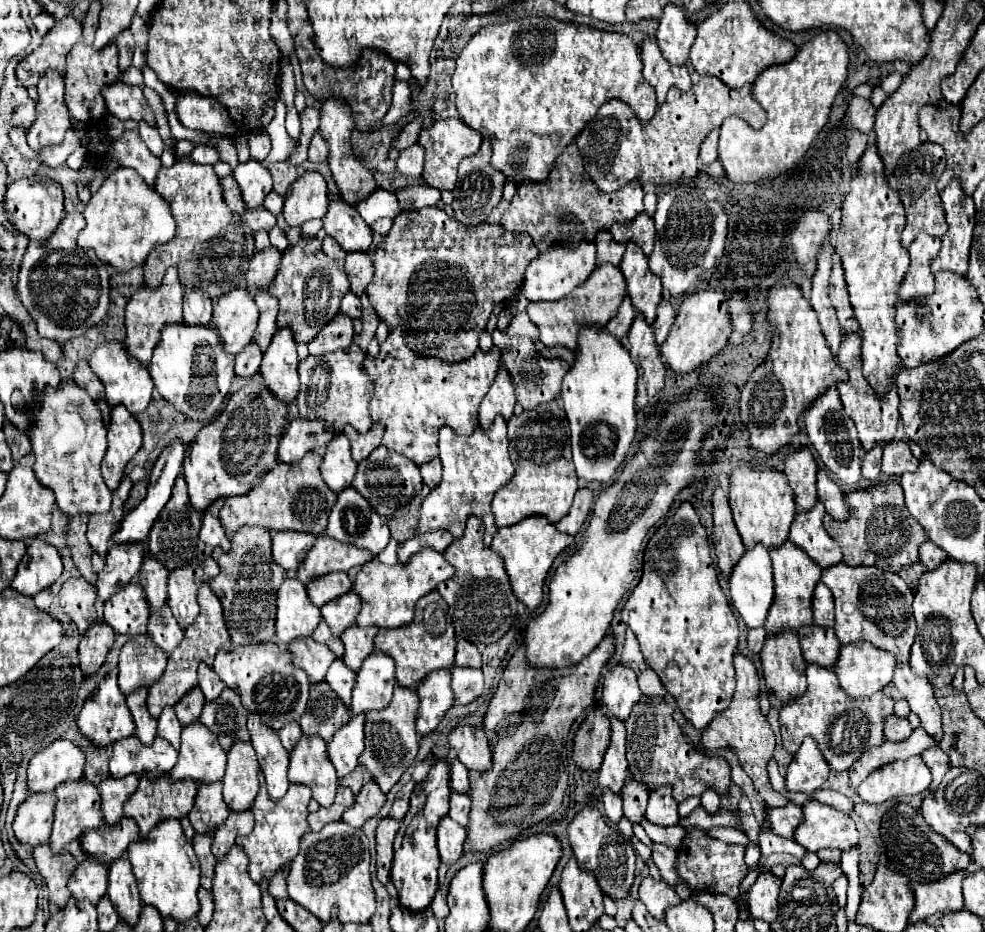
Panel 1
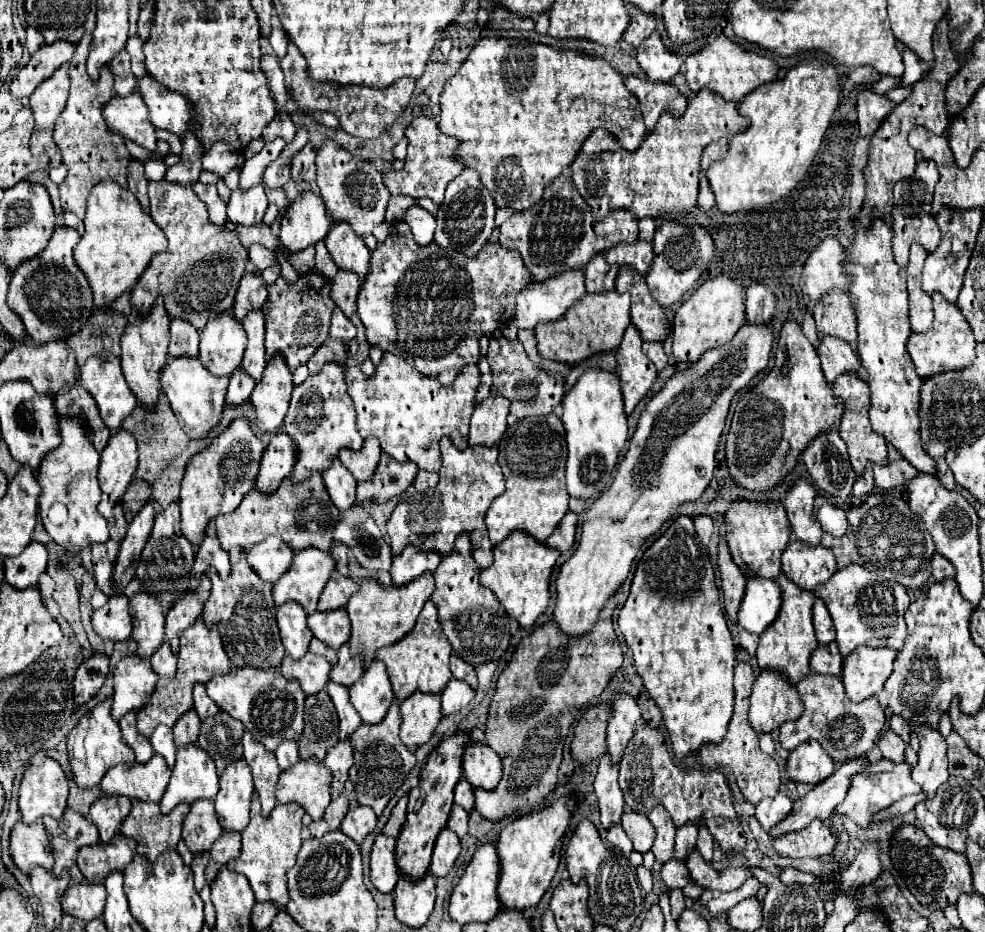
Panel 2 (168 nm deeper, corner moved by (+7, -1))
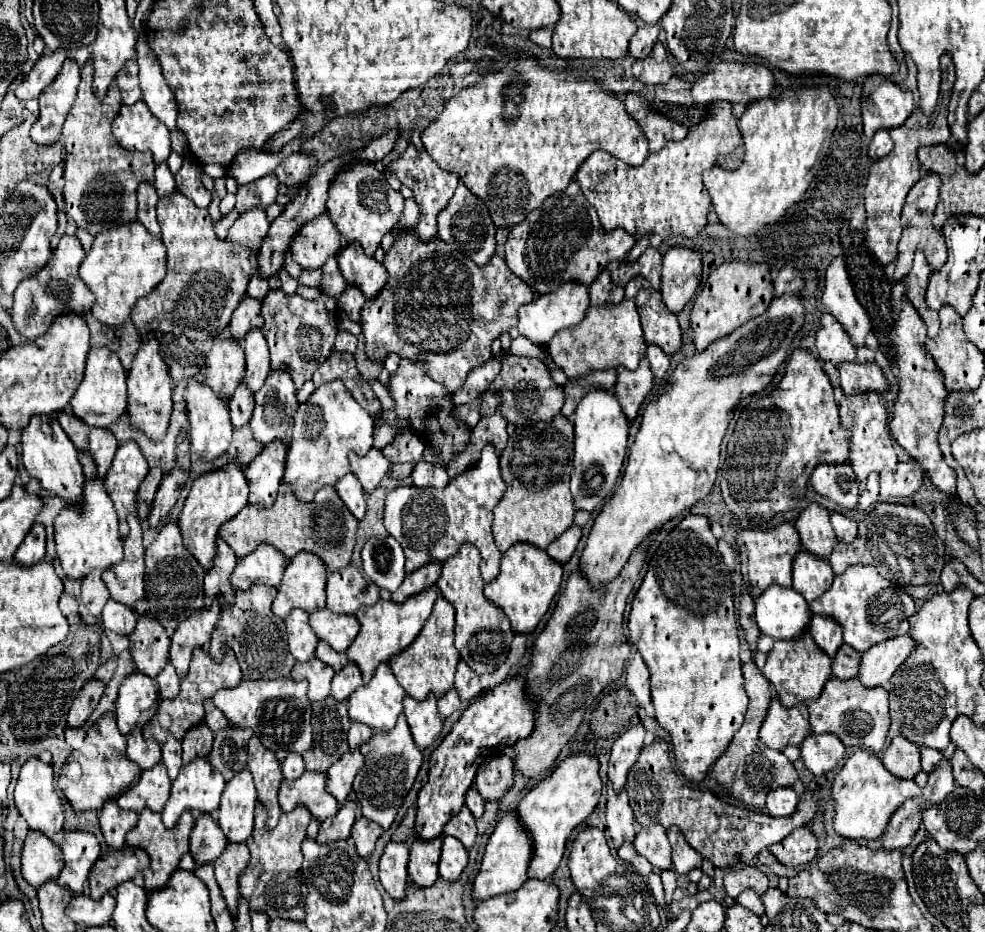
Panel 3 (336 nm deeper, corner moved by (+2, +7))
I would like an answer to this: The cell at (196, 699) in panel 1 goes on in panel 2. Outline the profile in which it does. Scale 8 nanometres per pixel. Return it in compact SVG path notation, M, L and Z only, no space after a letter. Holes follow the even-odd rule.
M187 711L173 727L173 733L175 733L175 745L177 747L185 747L185 745L193 745L197 743L197 737L199 737L199 717L195 711Z

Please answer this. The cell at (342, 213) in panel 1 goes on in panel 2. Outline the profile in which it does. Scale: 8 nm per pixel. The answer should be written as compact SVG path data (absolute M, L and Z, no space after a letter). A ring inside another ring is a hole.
M333 223L327 239L327 251L333 257L339 269L353 271L361 279L369 273L369 249L365 247L363 239L353 233L353 229L345 223Z

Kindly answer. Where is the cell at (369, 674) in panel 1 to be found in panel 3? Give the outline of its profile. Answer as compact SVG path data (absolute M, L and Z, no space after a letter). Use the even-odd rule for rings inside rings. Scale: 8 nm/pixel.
M380 663L370 683L360 685L348 699L348 715L374 731L390 731L402 713L404 689L398 685L388 663Z

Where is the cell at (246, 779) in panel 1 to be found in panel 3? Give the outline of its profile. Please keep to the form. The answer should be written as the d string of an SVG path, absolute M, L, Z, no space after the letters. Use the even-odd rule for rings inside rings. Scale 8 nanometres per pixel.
M242 769L226 783L218 807L218 823L230 843L240 843L250 837L254 825L254 805L256 789L252 773Z

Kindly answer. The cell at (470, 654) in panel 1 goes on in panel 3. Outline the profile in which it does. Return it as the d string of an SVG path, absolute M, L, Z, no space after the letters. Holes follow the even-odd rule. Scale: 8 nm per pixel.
M460 661L456 667L456 685L454 687L458 689L462 701L470 701L482 693L478 673L472 673L472 669L468 669L468 665L464 661Z

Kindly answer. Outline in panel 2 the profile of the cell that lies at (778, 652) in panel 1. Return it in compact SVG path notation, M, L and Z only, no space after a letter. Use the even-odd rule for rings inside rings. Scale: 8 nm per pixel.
M761 671L753 685L749 721L757 733L773 733L803 713L803 701L789 681L775 671Z

